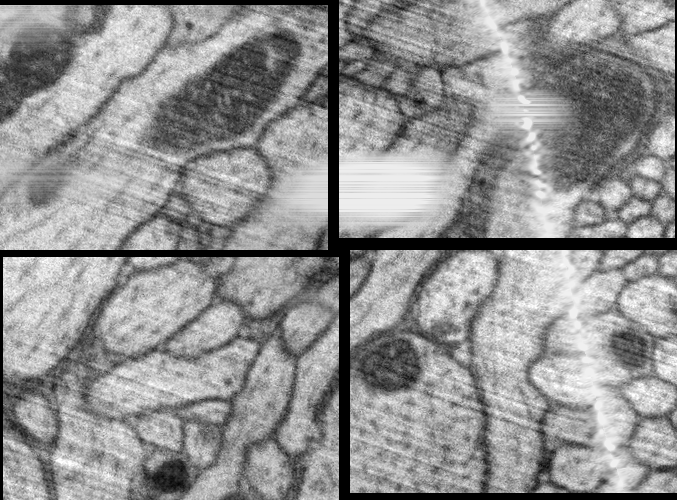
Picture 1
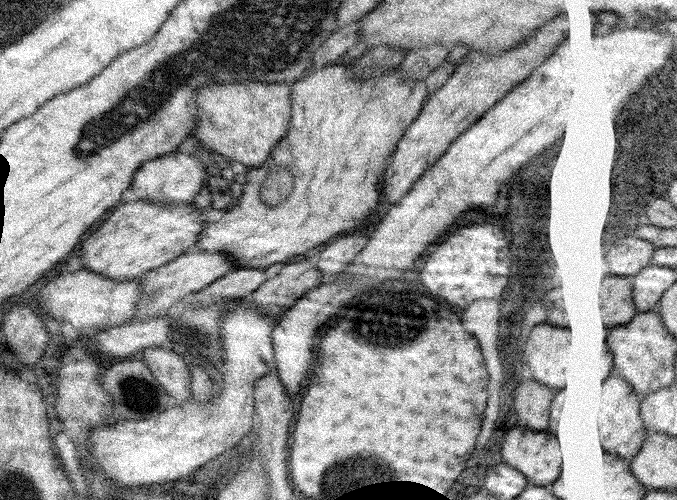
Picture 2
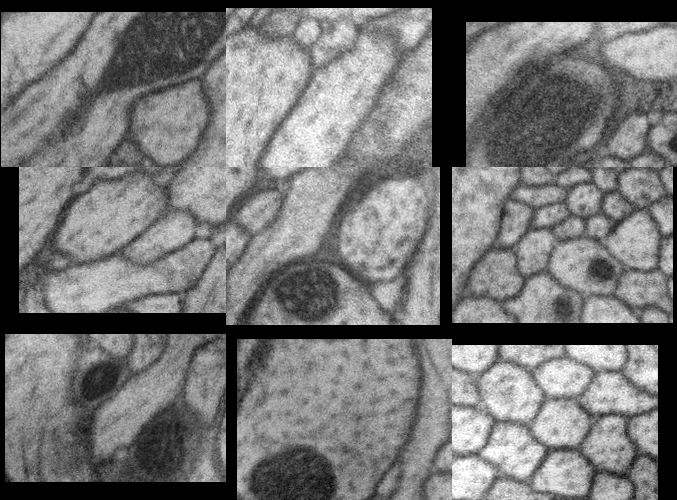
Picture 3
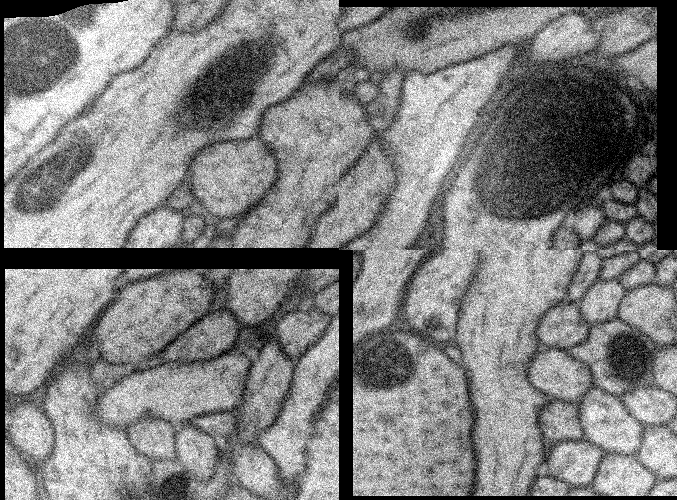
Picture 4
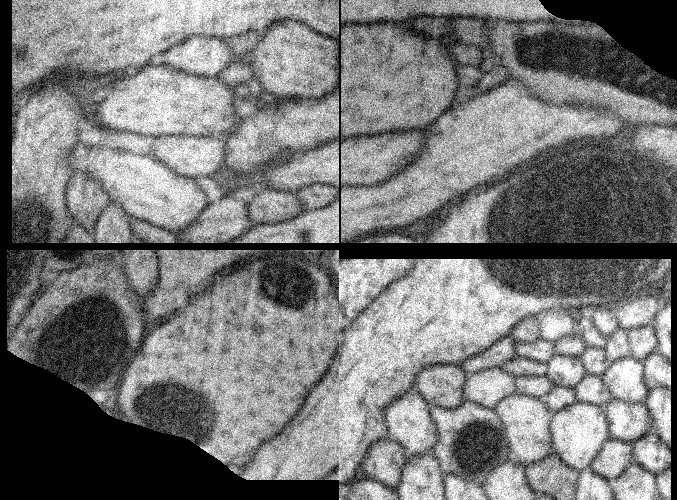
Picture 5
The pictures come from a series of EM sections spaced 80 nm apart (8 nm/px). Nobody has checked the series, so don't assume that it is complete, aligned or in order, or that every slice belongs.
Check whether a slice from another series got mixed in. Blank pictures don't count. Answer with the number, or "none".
none

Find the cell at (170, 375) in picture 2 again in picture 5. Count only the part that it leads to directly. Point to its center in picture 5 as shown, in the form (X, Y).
(85, 199)

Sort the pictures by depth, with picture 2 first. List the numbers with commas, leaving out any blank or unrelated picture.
2, 3, 1, 4, 5

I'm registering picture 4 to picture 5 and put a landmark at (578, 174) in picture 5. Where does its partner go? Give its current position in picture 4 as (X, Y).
(521, 105)

